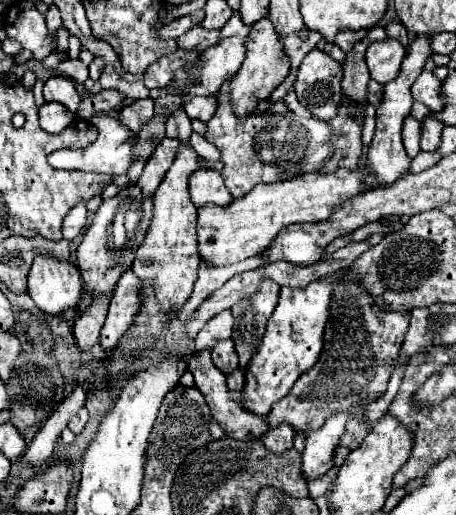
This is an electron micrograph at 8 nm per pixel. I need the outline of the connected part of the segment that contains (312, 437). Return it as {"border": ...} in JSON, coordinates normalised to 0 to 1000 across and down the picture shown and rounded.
{"border":[[[768,798],[732,802],[697,837],[684,837],[671,849],[662,876],[662,926],[671,926],[671,938],[711,926],[728,911],[732,872],[741,868],[750,841],[759,841],[759,821],[768,817],[768,810]]]}

